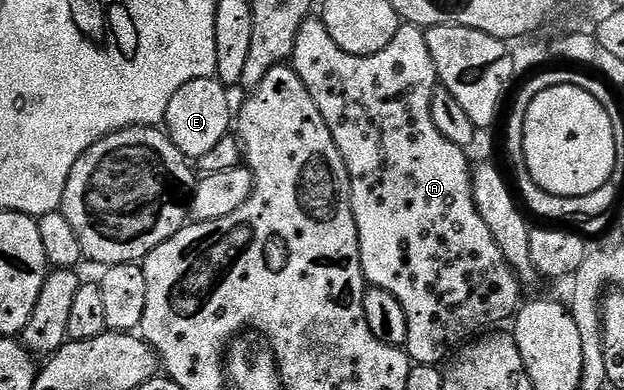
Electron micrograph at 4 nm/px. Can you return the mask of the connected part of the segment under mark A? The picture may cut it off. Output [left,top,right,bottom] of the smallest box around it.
[290,16,522,366]

